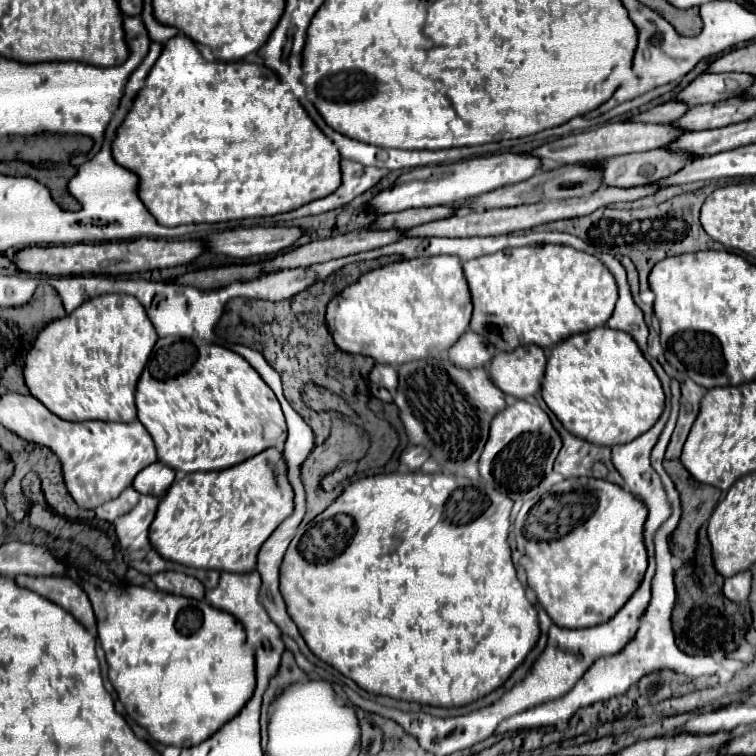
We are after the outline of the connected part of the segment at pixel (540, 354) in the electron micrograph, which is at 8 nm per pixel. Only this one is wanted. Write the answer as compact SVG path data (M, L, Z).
M518 346L512 352L496 354L492 358L490 378L504 394L518 398L518 400L526 400L526 398L532 398L540 390L544 368L546 368L546 352L540 350L540 346Z

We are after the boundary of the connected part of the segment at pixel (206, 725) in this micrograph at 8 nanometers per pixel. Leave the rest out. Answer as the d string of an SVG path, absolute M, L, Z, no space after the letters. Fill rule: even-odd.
M67 566L67 574L86 590L98 620L98 640L106 652L108 678L120 694L126 712L144 726L150 736L162 744L190 748L210 738L228 718L234 718L256 688L256 670L252 670L252 648L244 638L244 628L232 614L208 606L208 600L174 596L132 584L110 584L96 576Z

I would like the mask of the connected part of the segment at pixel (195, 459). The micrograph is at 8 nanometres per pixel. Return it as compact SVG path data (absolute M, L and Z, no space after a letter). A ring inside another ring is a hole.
M160 338L154 346L150 362L146 364L136 386L138 420L150 432L158 460L182 472L224 470L240 464L266 448L282 448L286 440L286 420L272 390L260 382L260 376L236 352L208 344L200 338Z

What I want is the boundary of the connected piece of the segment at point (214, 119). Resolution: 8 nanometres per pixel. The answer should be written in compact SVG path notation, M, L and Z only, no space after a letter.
M174 36L166 42L160 58L156 60L154 68L150 70L144 86L140 88L128 116L124 118L122 126L116 132L116 140L112 142L114 160L128 168L130 172L138 174L140 178L140 200L146 204L150 214L162 226L180 226L180 224L198 224L198 222L222 222L222 220L238 220L238 218L254 218L254 216L274 216L282 212L296 210L304 206L304 202L312 202L316 198L324 198L340 186L340 152L332 146L332 140L314 124L308 116L300 100L292 92L284 92L284 82L276 78L272 70L260 64L250 62L206 61L196 44L188 36Z

